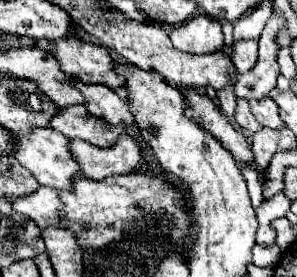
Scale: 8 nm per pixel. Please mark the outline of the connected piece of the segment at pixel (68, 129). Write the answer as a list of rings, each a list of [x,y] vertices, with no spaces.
[[[82,105],[58,109],[50,127],[64,133],[68,139],[82,139],[96,147],[112,147],[124,133],[124,125],[110,125],[96,115],[90,115]]]

